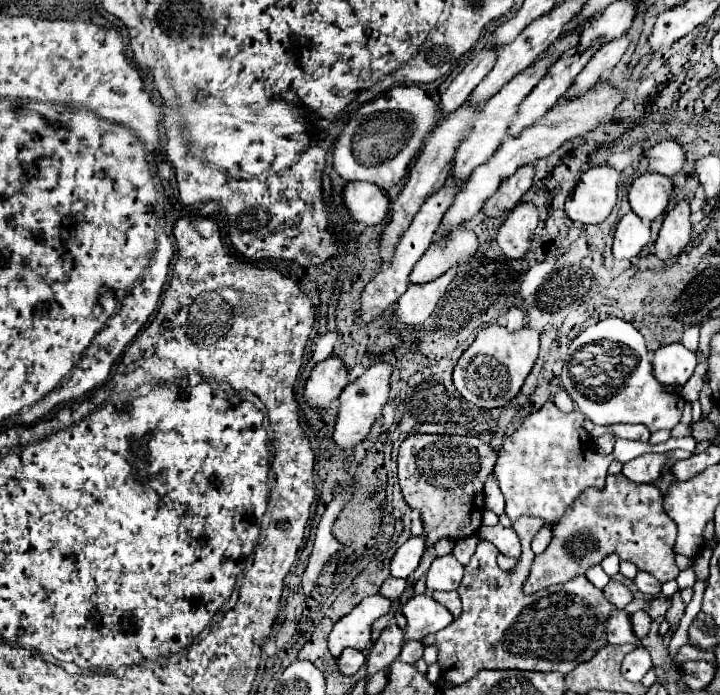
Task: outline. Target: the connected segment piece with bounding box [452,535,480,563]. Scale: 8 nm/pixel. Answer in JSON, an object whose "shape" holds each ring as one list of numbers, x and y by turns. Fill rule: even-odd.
{"shape":[[470,535,468,539,460,539,460,543,456,543,456,547,454,547,454,557,458,559,458,561,462,561,462,563,466,563,466,561,470,561,470,557,474,555,474,551,476,551,476,545,478,545,478,535]]}

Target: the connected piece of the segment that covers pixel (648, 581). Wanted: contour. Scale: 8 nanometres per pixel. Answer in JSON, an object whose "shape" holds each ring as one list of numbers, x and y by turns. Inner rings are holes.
{"shape":[[638,571,638,575,634,577,634,585,638,587,638,591,646,593,646,595,656,595,660,593,662,583,658,579,654,579,652,575,648,575,646,571]]}

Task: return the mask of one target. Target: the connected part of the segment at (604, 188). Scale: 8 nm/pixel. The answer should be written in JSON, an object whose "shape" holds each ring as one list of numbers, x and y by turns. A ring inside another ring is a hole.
{"shape":[[592,167,582,177,572,195,566,199,564,213,578,223,602,223,618,197,620,171,612,167]]}

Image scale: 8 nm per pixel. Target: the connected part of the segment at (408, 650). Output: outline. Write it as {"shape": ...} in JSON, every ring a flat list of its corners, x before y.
{"shape":[[406,641,406,643,402,645,400,661,402,661,402,663,410,663,410,665,414,665,414,663,422,657,422,651,424,651,424,645,422,645,422,643,416,643,416,641]]}

